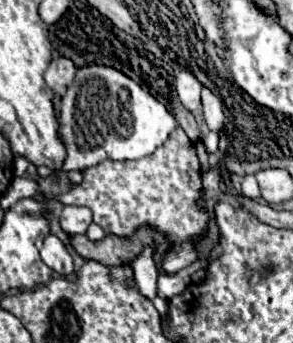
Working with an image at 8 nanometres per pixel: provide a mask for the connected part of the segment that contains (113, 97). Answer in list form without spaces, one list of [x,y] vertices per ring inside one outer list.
[[[85,65],[75,73],[73,83],[67,87],[61,99],[61,137],[67,145],[67,159],[63,171],[85,171],[105,159],[141,159],[151,155],[165,143],[167,135],[177,127],[173,115],[149,93],[147,86],[137,85],[125,73],[105,65]]]

